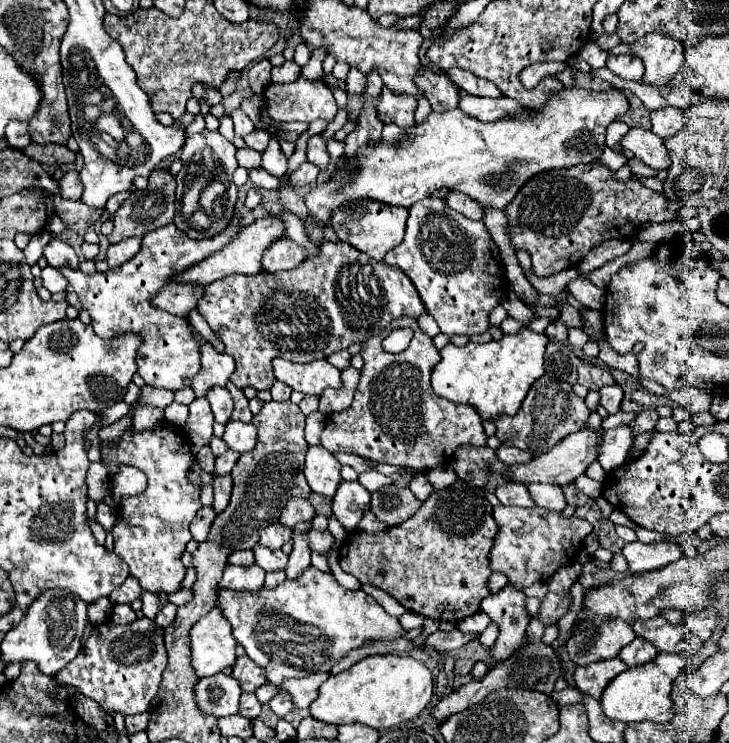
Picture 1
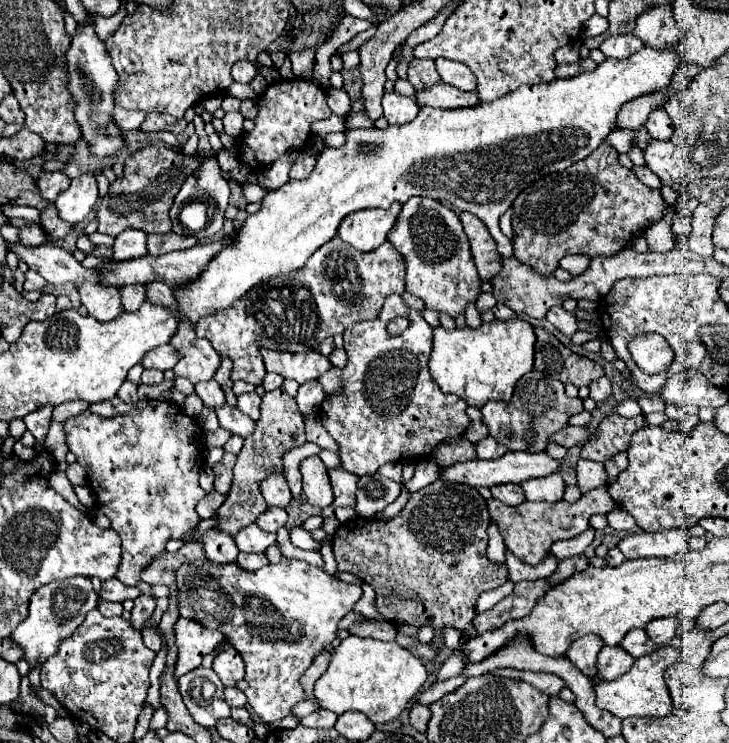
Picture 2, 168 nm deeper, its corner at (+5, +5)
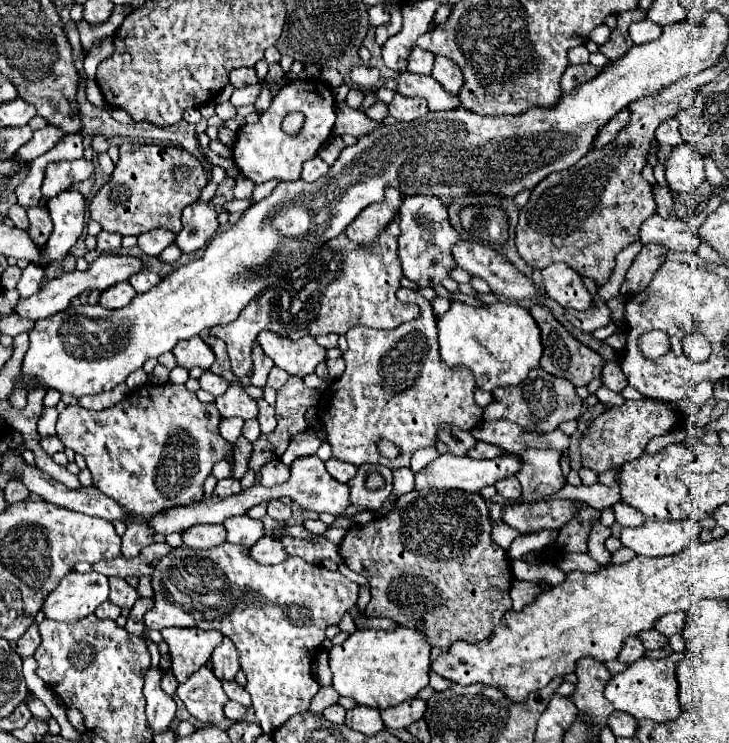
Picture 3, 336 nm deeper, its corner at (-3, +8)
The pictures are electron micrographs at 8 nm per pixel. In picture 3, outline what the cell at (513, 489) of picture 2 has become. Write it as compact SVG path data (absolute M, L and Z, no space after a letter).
M508 477L508 479L500 479L494 483L496 491L504 497L510 497L510 499L516 499L522 495L522 489L520 489L520 483L516 481L516 477Z

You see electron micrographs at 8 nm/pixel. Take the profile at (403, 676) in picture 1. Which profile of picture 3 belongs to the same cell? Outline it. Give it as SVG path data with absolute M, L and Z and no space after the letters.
M398 625L388 631L362 629L352 633L342 645L334 645L328 653L332 669L332 685L342 697L356 699L358 705L386 709L416 697L428 685L430 643L420 629Z

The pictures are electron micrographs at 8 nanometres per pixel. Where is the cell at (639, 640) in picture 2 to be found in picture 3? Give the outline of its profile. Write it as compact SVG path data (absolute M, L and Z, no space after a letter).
M646 629L644 633L638 633L646 649L662 649L668 645L668 637L658 633L656 629Z

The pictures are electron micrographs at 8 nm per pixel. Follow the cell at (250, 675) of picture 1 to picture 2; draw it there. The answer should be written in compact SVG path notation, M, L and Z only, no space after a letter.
M224 648L216 658L214 658L214 672L220 676L224 686L236 686L240 680L244 680L244 660L242 656L232 648Z

